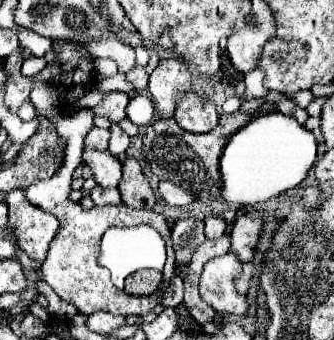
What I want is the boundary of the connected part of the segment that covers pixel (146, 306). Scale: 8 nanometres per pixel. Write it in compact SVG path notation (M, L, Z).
M81 109L77 111L75 117L63 117L59 111L51 111L51 115L45 115L53 121L53 125L57 127L57 133L61 137L65 137L67 147L65 147L65 159L63 165L59 167L59 171L49 177L47 181L41 183L31 183L25 189L25 195L29 199L29 203L41 207L43 211L53 213L61 227L57 237L51 241L51 249L47 253L47 259L41 265L41 277L43 281L67 303L73 303L83 315L91 315L95 311L109 311L113 315L147 315L153 311L153 307L159 303L161 291L155 295L147 295L147 297L135 297L129 295L125 291L119 291L109 277L109 271L105 267L99 265L99 245L101 245L101 237L103 233L111 227L111 225L119 225L119 227L129 227L129 225L141 225L141 223L149 223L153 229L159 231L159 235L165 239L167 243L167 261L165 261L165 287L169 285L171 277L175 275L175 251L173 251L173 243L171 243L171 229L165 221L165 217L161 213L155 213L153 209L135 209L129 207L125 203L119 205L109 205L109 207L93 207L89 211L83 211L79 203L73 203L69 199L71 193L71 177L75 167L81 165L81 153L83 153L83 139L89 133L89 129L93 127L93 111L91 109Z

